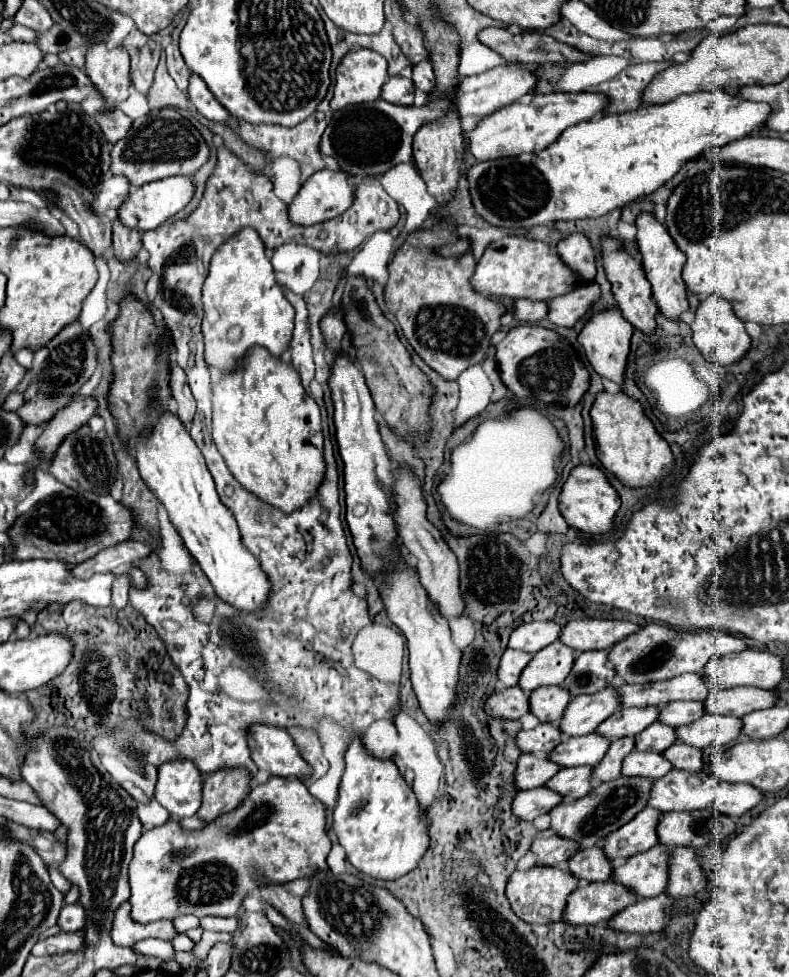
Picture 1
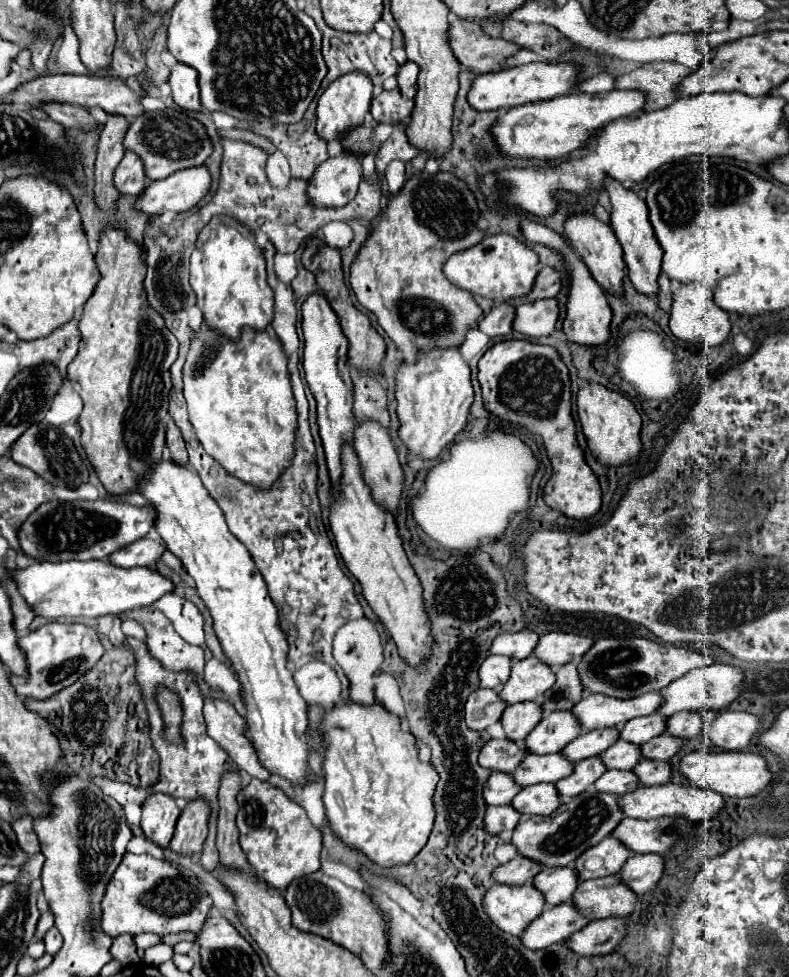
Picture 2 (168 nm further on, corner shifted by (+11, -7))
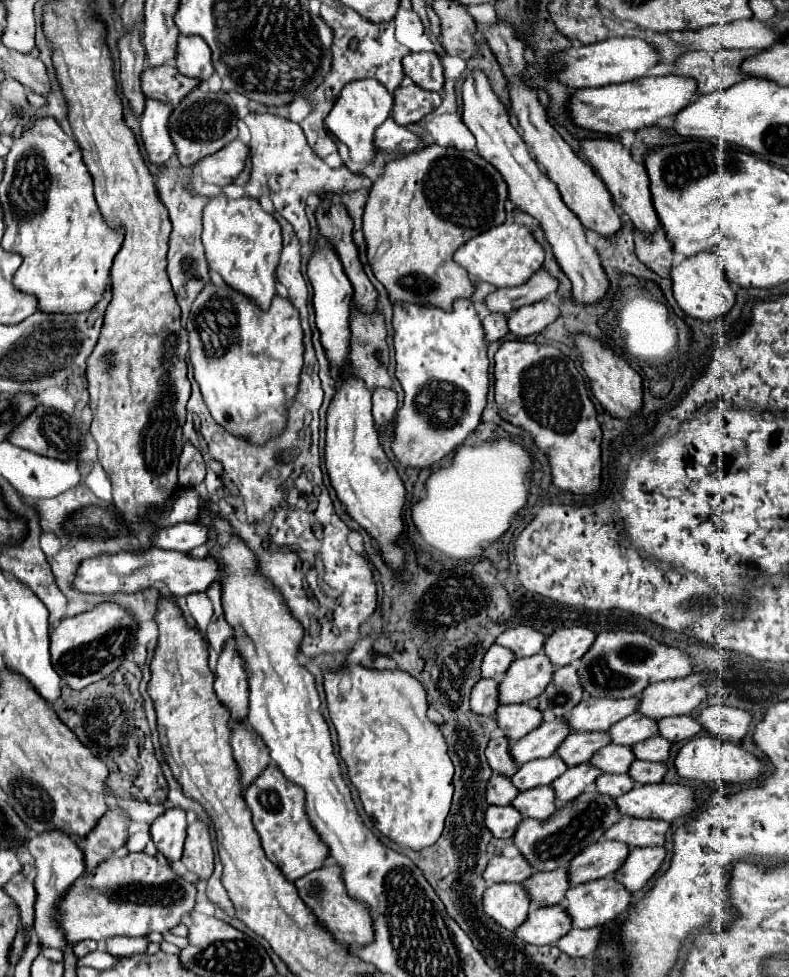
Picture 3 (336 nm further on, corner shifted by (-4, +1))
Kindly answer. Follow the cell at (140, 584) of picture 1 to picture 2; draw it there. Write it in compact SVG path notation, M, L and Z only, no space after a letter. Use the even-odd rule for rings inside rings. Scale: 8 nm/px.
M62 561L62 563L32 563L26 569L10 573L20 595L38 617L102 617L148 607L164 593L174 589L172 581L148 567L118 569L106 561Z

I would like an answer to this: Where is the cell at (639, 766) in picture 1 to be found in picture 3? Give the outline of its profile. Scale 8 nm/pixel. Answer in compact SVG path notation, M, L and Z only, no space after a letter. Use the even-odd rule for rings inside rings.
M623 773L623 775L599 775L595 779L595 787L599 789L599 793L605 793L607 797L613 797L613 799L631 791L633 785L635 783L627 773Z

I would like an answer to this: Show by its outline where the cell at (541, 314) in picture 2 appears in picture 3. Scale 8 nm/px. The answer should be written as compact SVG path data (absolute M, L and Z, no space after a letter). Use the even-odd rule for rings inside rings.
M539 301L539 303L525 305L525 307L519 307L513 313L509 313L507 327L513 335L527 337L527 335L535 335L541 329L545 329L549 323L553 323L557 319L557 315L559 315L557 305Z

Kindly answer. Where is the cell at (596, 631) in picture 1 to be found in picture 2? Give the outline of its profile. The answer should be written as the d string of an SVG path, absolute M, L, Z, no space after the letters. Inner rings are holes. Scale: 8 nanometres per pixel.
M552 631L552 633L540 637L534 653L546 665L550 665L552 669L558 669L570 661L578 661L592 645L594 645L592 637Z

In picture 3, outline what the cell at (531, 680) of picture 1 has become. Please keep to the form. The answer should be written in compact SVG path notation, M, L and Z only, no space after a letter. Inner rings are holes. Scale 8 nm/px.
M545 653L515 659L499 683L499 705L525 703L539 697L549 685L553 673L555 669Z

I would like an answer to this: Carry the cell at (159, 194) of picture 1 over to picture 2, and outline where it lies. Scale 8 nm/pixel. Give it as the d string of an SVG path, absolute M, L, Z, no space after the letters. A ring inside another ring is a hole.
M204 165L176 171L166 179L148 183L144 187L144 193L140 193L140 197L136 199L134 209L148 217L156 217L166 211L184 213L206 195L208 187L210 173Z

